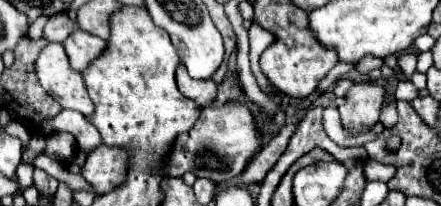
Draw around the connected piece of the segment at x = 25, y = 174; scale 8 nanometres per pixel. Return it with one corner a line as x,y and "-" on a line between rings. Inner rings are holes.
22,162
22,164
18,166
18,174
16,174
16,178
18,178
20,190
24,190
24,188
28,188
28,186
32,184
32,170
34,170
34,166
28,164
28,162

